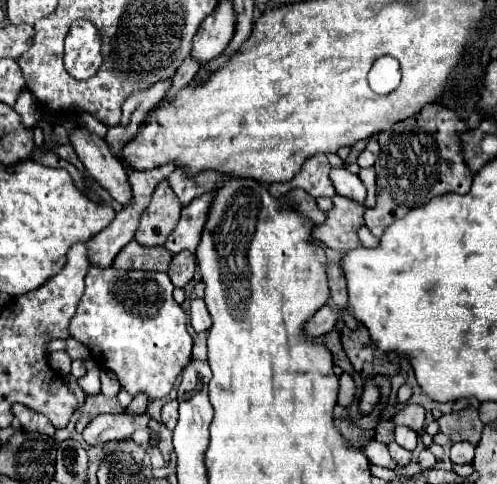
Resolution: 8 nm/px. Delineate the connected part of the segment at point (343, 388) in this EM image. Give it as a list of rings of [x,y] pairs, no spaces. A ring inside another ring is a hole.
[[[342,373],[340,375],[340,393],[338,393],[338,405],[342,407],[348,407],[354,399],[354,393],[356,393],[356,387],[354,387],[354,381],[348,373]]]

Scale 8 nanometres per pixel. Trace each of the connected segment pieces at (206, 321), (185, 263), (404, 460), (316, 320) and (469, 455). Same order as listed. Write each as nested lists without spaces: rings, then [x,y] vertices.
[[[198,281],[194,291],[192,291],[192,301],[190,301],[190,321],[196,333],[208,331],[212,327],[212,317],[204,305],[204,281]]]
[[[182,251],[172,257],[168,275],[174,287],[186,287],[192,281],[194,271],[196,271],[196,257],[190,251]]]
[[[390,443],[388,449],[390,449],[390,457],[396,461],[398,467],[406,467],[406,465],[410,463],[410,457],[412,457],[410,451],[404,451],[404,449],[402,449],[400,445],[396,445],[396,443]]]
[[[326,307],[326,309],[318,309],[314,313],[312,319],[306,321],[304,325],[304,333],[312,339],[320,339],[324,337],[326,333],[330,333],[334,327],[336,327],[336,321],[338,321],[338,313],[342,313],[340,309],[332,309],[332,307]]]
[[[467,441],[455,443],[455,449],[452,448],[452,460],[455,464],[471,464],[474,459],[474,447]]]

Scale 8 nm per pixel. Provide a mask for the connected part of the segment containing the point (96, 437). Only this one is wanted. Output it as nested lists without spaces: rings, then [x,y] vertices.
[[[124,413],[118,415],[96,415],[90,425],[84,429],[82,437],[84,443],[88,447],[94,447],[98,443],[106,443],[106,441],[116,441],[116,439],[128,439],[136,429],[144,429],[148,427],[150,417],[142,415],[142,417],[128,417]]]

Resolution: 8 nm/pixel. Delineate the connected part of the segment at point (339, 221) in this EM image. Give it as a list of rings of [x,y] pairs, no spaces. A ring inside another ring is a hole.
[[[334,195],[332,203],[334,207],[326,213],[326,221],[312,229],[312,237],[324,247],[330,247],[340,253],[360,247],[356,231],[360,225],[364,225],[366,207],[340,195]]]

